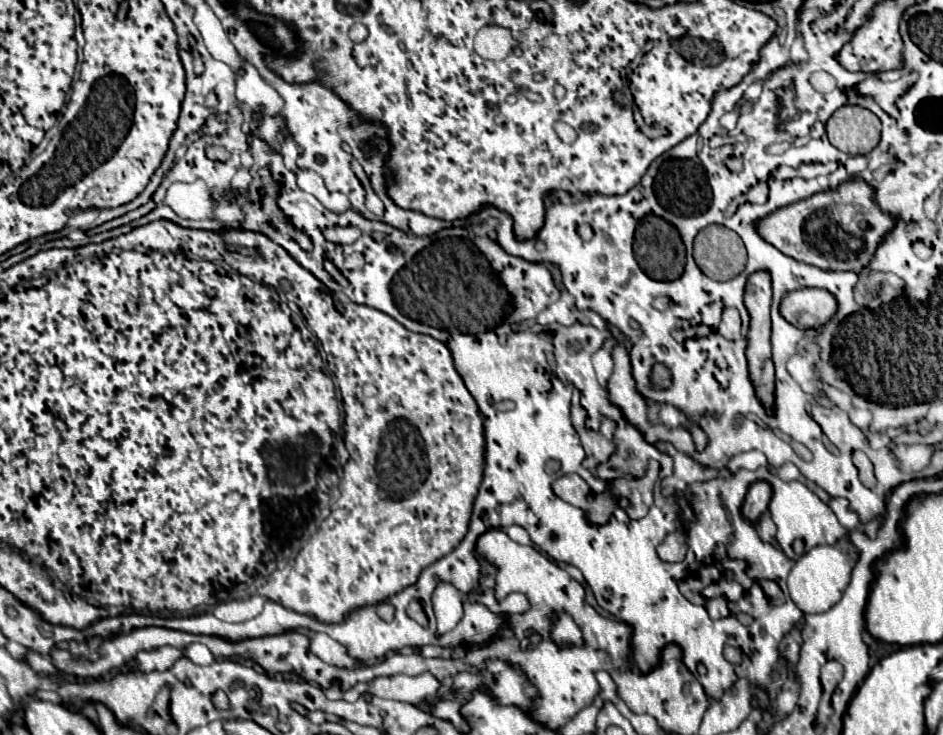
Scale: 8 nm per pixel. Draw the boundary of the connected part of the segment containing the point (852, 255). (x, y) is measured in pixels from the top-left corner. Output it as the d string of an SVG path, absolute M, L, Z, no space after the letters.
M853 177L835 189L777 209L761 219L759 231L765 241L797 261L823 271L861 271L869 265L887 233L897 227L897 221L895 215L879 209L875 189L867 181Z

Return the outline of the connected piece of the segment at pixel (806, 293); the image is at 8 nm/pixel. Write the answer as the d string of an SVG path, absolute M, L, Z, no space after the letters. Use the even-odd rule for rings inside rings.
M799 289L785 295L781 315L799 329L819 329L837 313L837 299L825 289Z

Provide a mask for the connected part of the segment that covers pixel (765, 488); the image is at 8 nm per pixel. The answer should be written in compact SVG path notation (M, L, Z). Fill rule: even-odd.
M755 481L747 489L747 495L745 495L745 501L743 501L743 515L749 521L757 521L761 517L761 513L769 507L771 495L773 495L773 489L767 481Z

